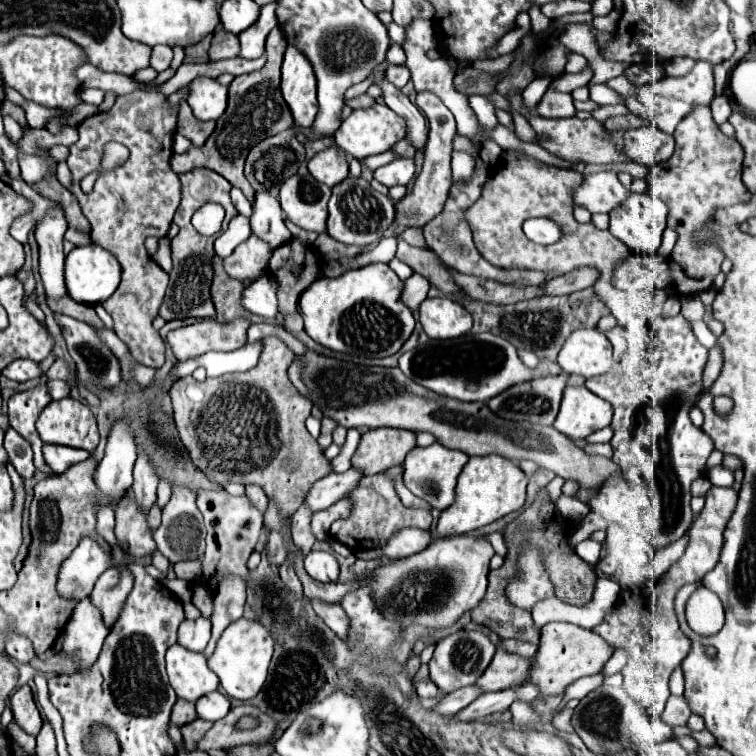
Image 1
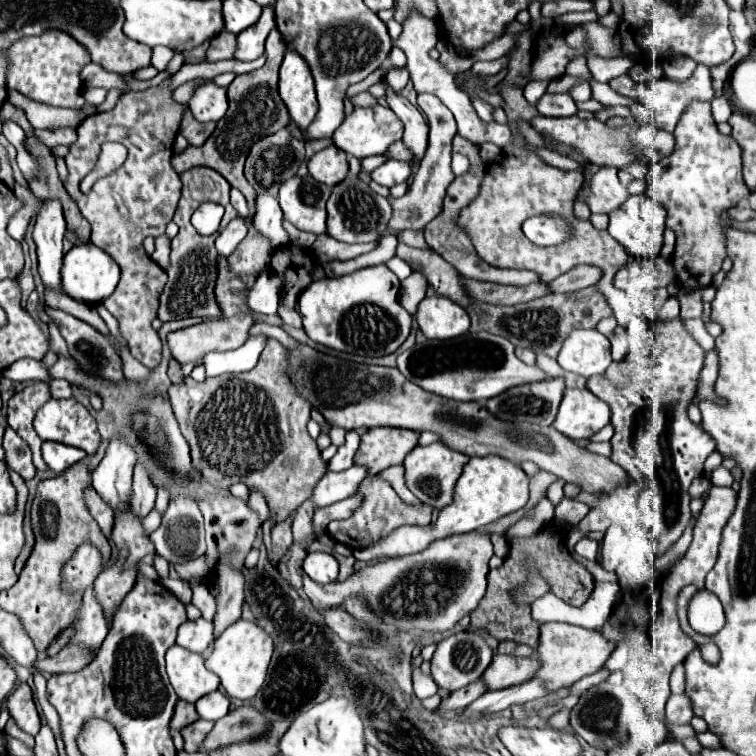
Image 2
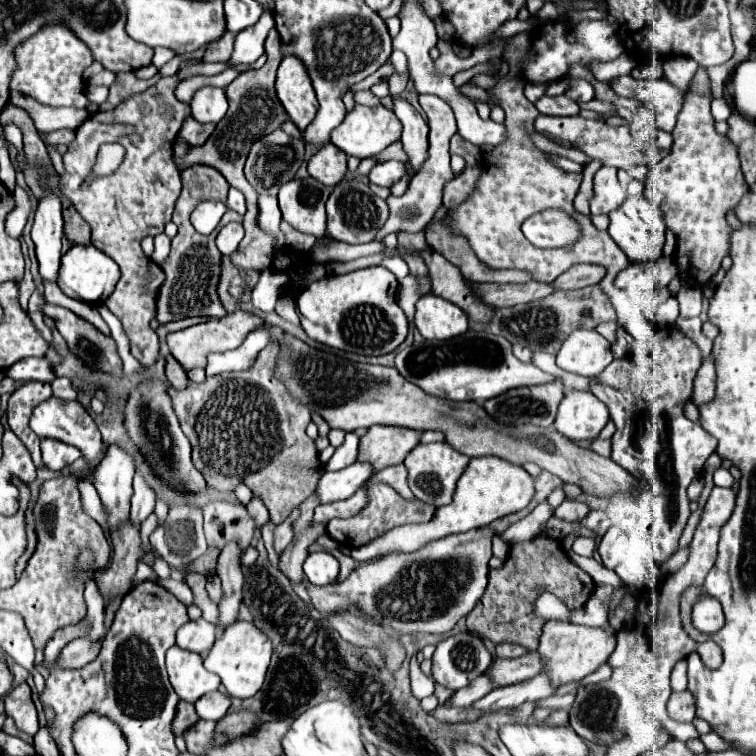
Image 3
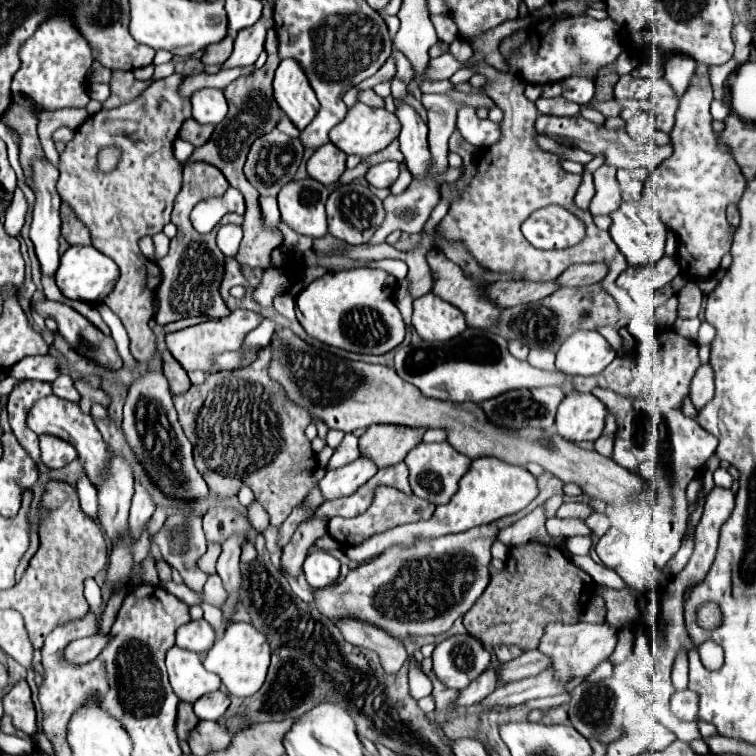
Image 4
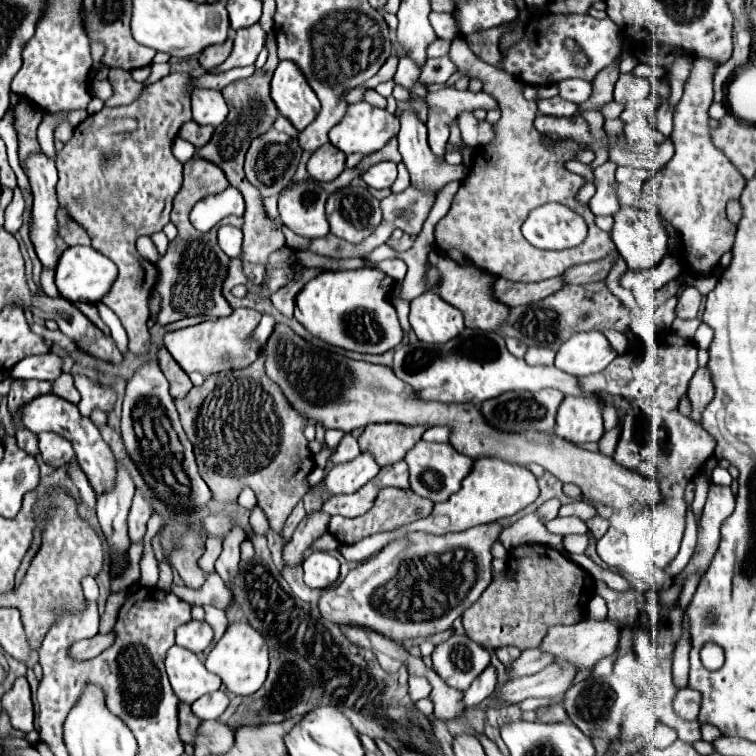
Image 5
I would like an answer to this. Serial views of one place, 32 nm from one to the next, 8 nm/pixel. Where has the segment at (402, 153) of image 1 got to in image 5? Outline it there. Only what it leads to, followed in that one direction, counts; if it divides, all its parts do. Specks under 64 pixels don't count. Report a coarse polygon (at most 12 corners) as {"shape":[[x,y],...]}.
{"shape":[[392,138],[384,148],[364,156],[356,170],[366,172],[382,160],[402,162],[398,140]]}

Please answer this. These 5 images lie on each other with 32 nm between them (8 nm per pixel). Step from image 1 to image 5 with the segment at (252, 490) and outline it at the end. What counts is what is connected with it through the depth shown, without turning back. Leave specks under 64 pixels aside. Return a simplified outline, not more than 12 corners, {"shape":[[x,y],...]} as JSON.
{"shape":[[260,508],[252,510],[254,534],[266,536],[268,520]]}

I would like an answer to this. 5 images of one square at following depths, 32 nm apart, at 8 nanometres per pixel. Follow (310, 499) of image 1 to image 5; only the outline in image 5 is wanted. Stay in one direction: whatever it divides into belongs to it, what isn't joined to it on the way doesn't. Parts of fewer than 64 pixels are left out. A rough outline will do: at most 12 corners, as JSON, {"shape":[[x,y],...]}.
{"shape":[[370,452],[336,464],[324,486],[332,494],[356,492],[380,466]]}

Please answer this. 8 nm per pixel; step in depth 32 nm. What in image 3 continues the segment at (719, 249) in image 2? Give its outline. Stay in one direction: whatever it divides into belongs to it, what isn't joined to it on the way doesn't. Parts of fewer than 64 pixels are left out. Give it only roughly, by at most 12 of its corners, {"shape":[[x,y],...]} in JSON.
{"shape":[[688,92],[672,152],[648,172],[678,240],[682,280],[708,284],[728,255],[724,217],[748,184]]}

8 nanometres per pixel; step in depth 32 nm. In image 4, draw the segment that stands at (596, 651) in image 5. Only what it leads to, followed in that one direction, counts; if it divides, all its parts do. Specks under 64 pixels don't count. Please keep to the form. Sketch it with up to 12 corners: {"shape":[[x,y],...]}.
{"shape":[[550,624],[538,650],[560,678],[588,676],[616,648],[602,624]]}

